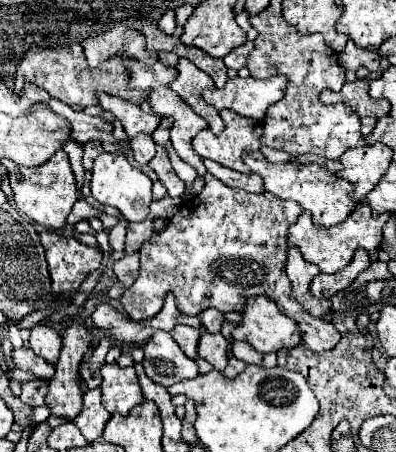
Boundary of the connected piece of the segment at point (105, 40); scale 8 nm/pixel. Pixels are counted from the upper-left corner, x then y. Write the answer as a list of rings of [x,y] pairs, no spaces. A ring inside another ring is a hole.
[[[122,25],[110,27],[110,31],[102,31],[96,37],[82,39],[80,45],[84,47],[84,55],[86,55],[90,67],[98,67],[106,59],[110,59],[122,51],[134,59],[142,59],[142,61],[152,59],[152,53],[146,51],[146,47],[144,47],[144,35],[140,31],[134,31],[134,29],[128,29]]]

